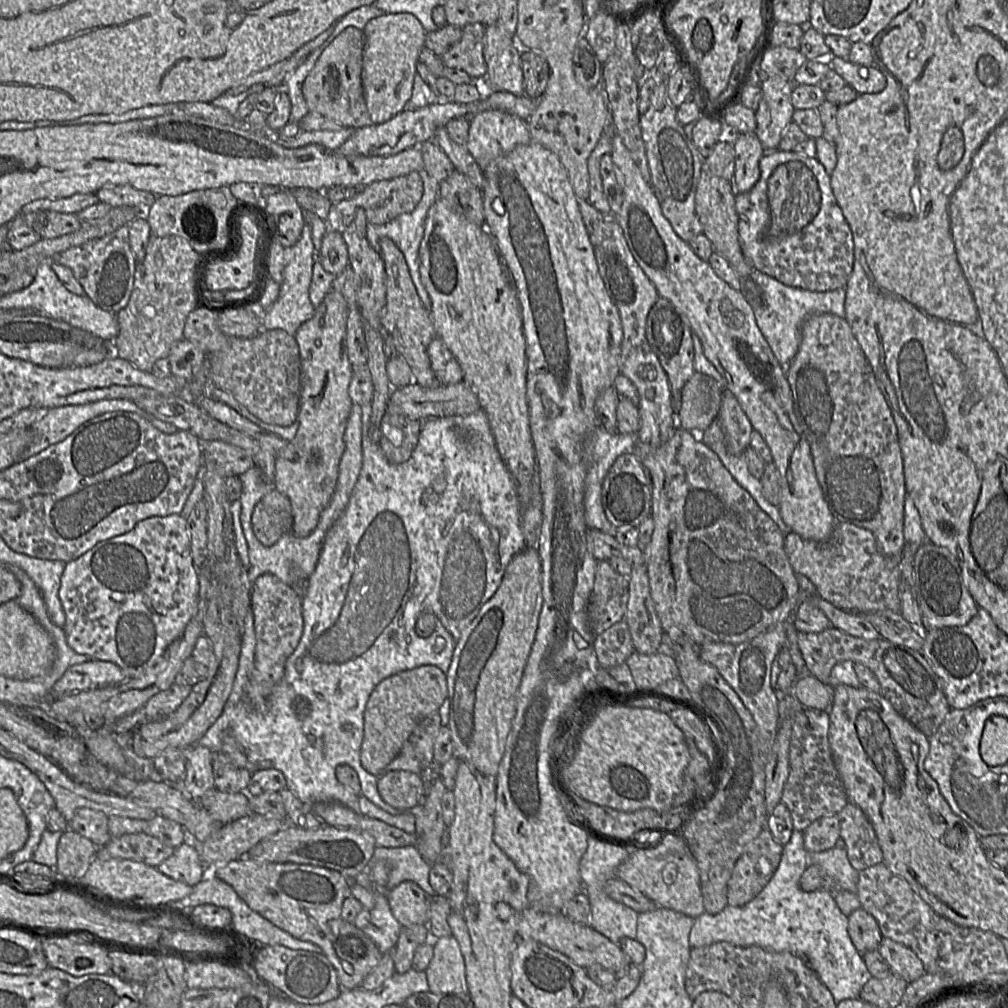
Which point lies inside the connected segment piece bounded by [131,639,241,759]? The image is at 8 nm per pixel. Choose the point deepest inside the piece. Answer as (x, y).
(184, 727)

